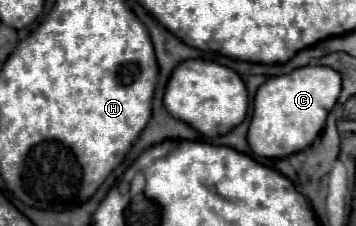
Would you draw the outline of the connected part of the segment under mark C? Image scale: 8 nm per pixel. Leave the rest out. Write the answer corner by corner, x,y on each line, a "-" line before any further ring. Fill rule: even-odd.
302,66
290,74
268,78
254,98
254,114
248,130
252,152
264,158
286,158
308,148
322,132
340,90
340,74
326,66

